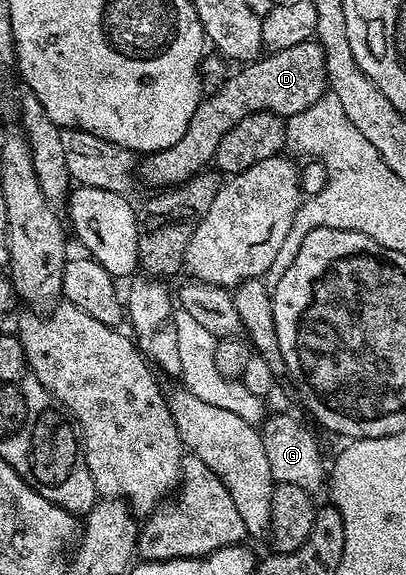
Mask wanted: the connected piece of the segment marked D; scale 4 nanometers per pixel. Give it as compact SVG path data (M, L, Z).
M315 40L295 44L291 48L283 48L266 53L264 56L251 61L240 67L238 74L230 73L226 82L219 92L209 97L202 97L201 102L195 108L191 120L187 124L187 132L171 148L157 150L154 154L148 155L144 159L145 170L149 173L151 181L157 185L157 188L172 188L181 185L182 182L192 178L193 175L201 173L216 159L219 140L239 124L247 116L255 112L271 112L282 116L292 116L311 108L320 98L324 98L327 93L329 81L327 80L327 60L323 56L323 48Z

